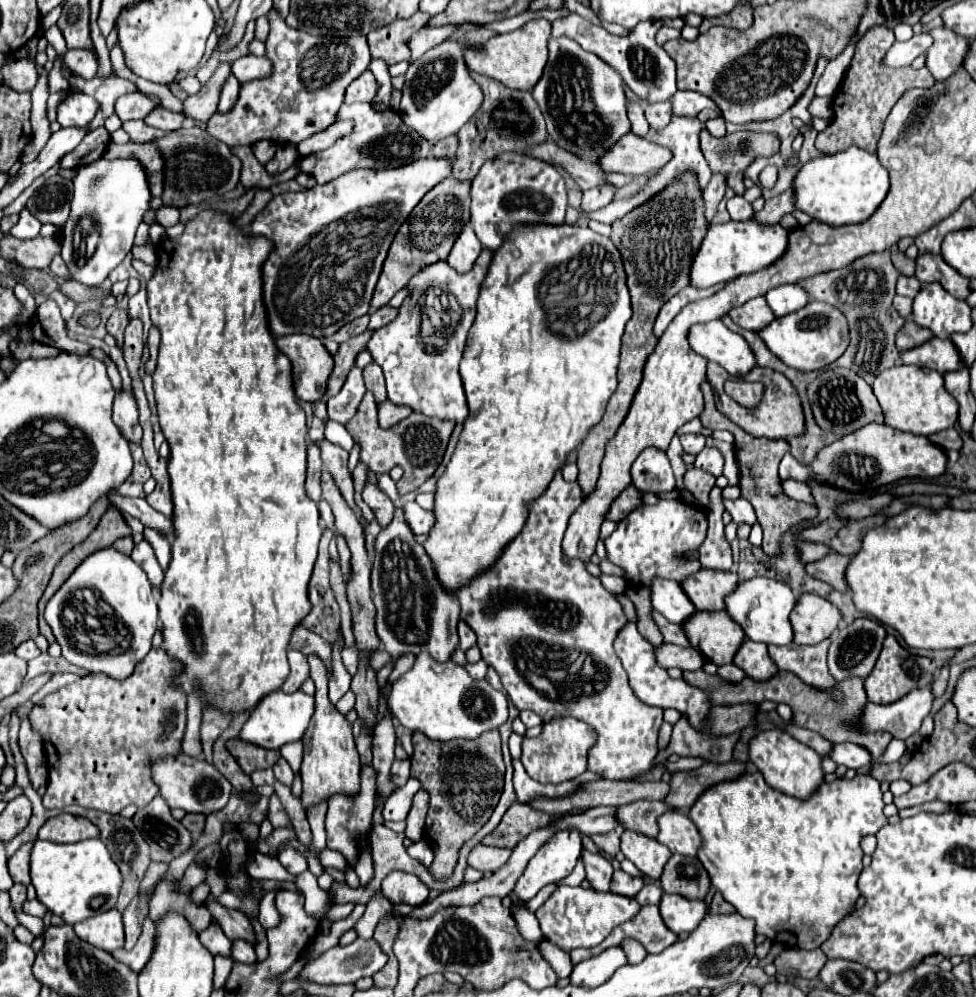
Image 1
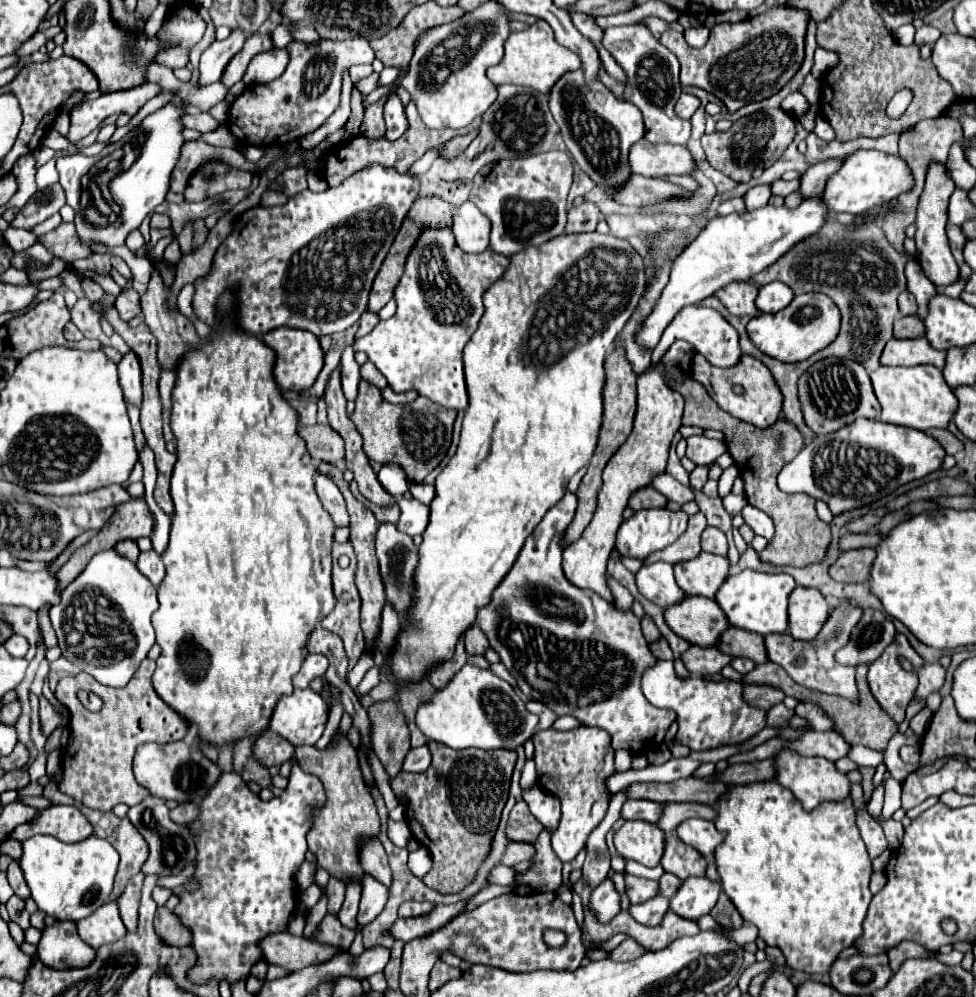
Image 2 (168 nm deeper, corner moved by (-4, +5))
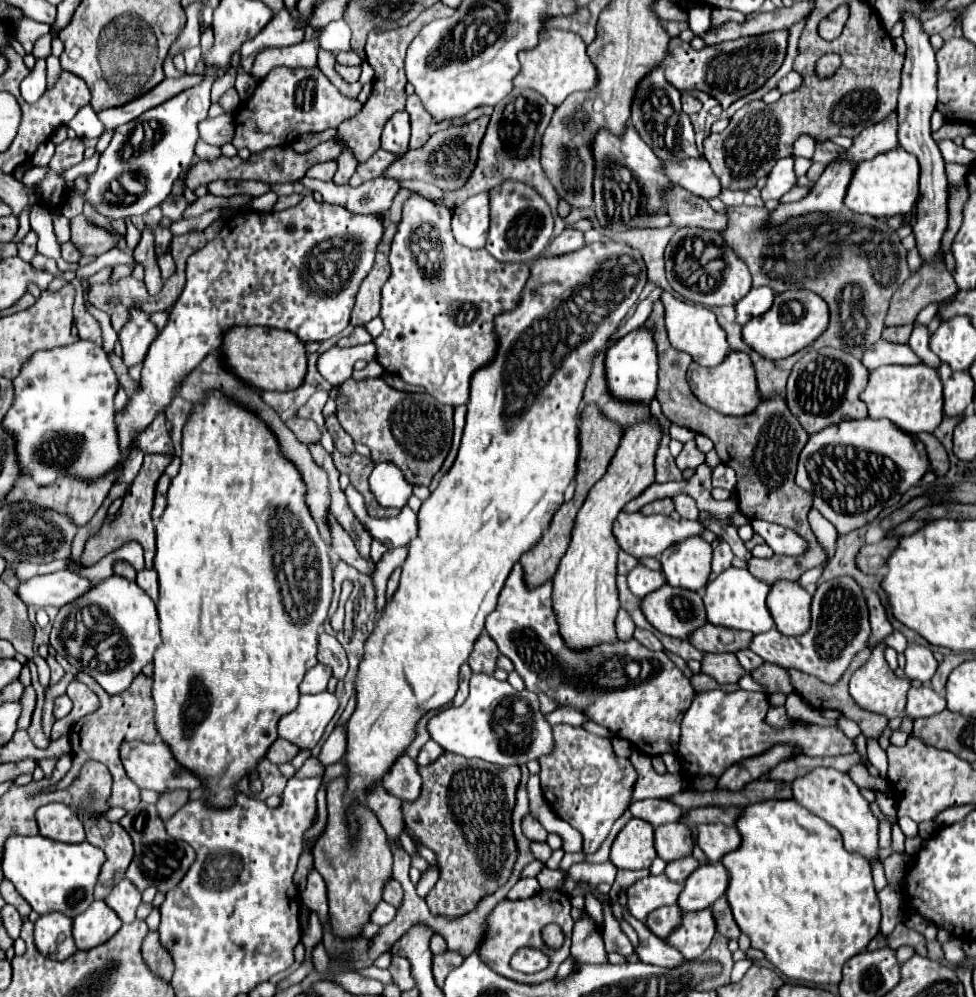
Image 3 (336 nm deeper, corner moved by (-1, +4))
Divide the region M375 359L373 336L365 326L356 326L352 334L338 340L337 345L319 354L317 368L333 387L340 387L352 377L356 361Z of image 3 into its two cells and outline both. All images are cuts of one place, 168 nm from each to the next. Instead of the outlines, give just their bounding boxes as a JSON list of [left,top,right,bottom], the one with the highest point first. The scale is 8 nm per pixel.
[[337,326,373,347],[317,342,375,387]]

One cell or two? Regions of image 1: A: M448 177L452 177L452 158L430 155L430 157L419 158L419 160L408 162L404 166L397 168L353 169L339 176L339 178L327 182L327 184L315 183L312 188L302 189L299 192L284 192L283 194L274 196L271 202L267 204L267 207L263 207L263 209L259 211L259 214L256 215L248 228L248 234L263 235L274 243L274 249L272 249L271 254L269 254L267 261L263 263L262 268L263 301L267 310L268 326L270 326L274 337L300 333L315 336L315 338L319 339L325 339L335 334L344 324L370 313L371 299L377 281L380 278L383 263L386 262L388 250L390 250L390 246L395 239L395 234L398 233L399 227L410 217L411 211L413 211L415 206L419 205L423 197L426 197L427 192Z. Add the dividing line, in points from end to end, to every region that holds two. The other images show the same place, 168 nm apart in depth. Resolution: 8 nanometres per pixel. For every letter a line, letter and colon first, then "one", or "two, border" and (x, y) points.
A: one

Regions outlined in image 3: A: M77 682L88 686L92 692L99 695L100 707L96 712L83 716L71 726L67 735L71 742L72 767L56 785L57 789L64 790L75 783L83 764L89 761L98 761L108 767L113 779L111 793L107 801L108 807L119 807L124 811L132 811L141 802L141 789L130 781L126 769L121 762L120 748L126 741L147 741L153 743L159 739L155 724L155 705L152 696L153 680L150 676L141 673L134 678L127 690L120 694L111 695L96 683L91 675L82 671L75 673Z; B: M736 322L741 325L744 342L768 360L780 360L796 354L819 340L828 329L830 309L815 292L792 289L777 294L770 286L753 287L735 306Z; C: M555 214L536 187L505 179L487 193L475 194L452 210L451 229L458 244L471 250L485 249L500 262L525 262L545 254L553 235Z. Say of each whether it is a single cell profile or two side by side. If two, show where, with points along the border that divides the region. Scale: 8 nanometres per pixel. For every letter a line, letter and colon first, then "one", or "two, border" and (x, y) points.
A: one
B: two, border (777, 294), (773, 304), (766, 311), (752, 317), (741, 327)
C: two, border (487, 193), (489, 225), (485, 248)

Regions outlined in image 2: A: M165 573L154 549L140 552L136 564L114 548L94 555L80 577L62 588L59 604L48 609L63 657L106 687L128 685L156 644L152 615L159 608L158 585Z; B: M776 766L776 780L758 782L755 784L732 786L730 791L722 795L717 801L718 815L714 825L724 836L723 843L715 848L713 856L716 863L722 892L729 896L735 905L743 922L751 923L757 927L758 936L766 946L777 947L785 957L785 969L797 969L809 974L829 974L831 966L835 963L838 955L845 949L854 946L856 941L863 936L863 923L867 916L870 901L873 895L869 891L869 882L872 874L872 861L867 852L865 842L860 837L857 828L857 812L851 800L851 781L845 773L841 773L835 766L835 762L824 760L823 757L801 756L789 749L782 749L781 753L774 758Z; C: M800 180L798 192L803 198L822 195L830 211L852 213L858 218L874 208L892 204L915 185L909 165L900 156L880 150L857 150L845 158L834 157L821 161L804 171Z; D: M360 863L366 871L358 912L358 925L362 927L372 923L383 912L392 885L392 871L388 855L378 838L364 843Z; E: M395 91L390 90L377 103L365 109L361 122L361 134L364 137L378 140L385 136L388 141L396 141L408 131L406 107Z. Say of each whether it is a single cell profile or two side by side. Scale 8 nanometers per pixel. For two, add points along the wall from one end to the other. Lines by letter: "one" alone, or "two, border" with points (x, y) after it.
A: two, border (136, 564), (138, 569), (157, 588)
B: two, border (775, 780), (788, 788), (807, 811), (823, 801), (841, 801), (847, 797), (850, 799)
C: two, border (844, 158), (838, 170), (826, 181), (822, 194)
D: two, border (366, 874), (370, 874), (388, 888)
E: two, border (394, 94), (392, 93), (383, 103), (384, 135)

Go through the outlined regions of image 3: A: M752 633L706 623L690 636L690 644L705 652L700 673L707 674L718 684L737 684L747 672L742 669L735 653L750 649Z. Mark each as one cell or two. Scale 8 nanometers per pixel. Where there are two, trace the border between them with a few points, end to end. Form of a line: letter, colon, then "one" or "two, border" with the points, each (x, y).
A: two, border (705, 653), (730, 652), (734, 654)

